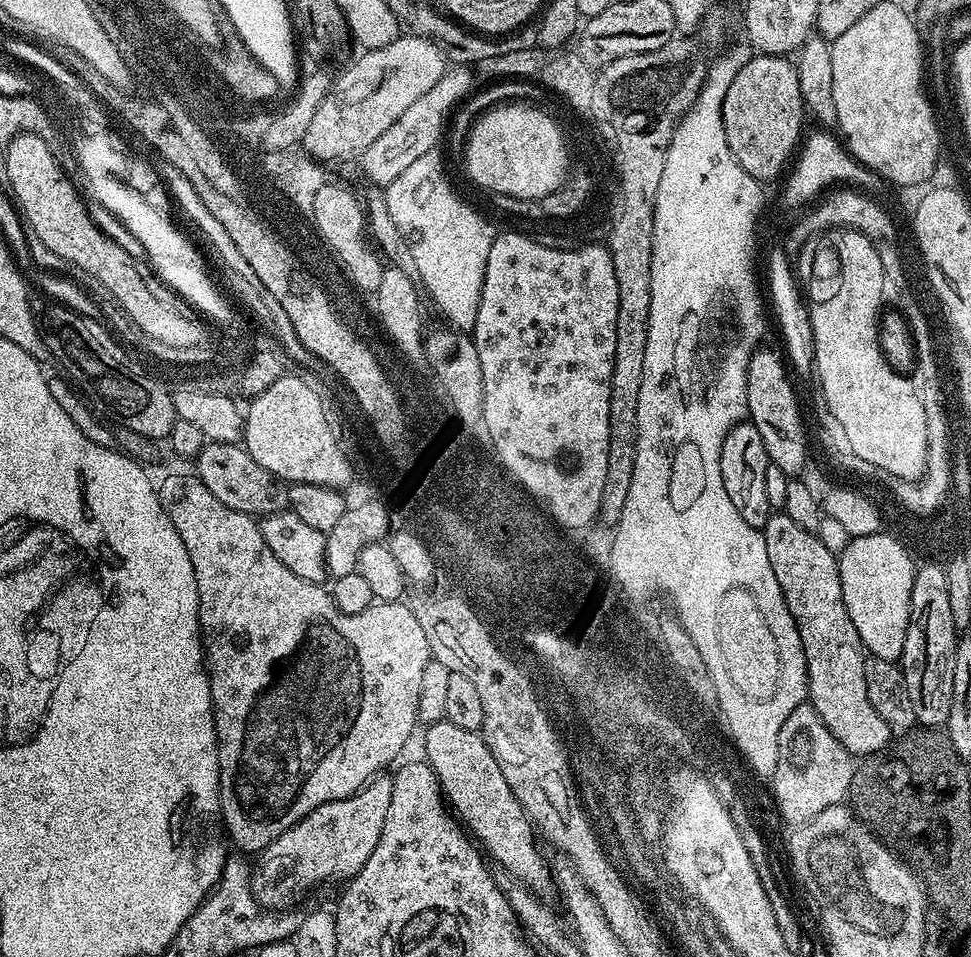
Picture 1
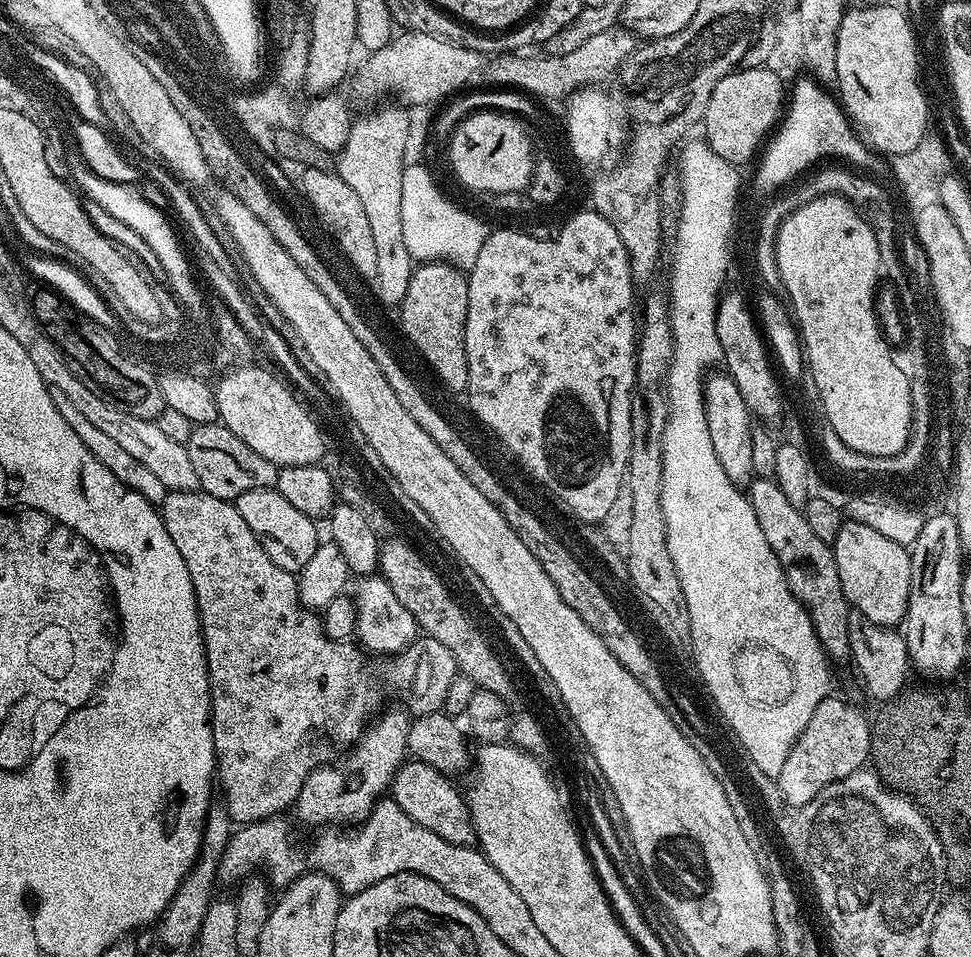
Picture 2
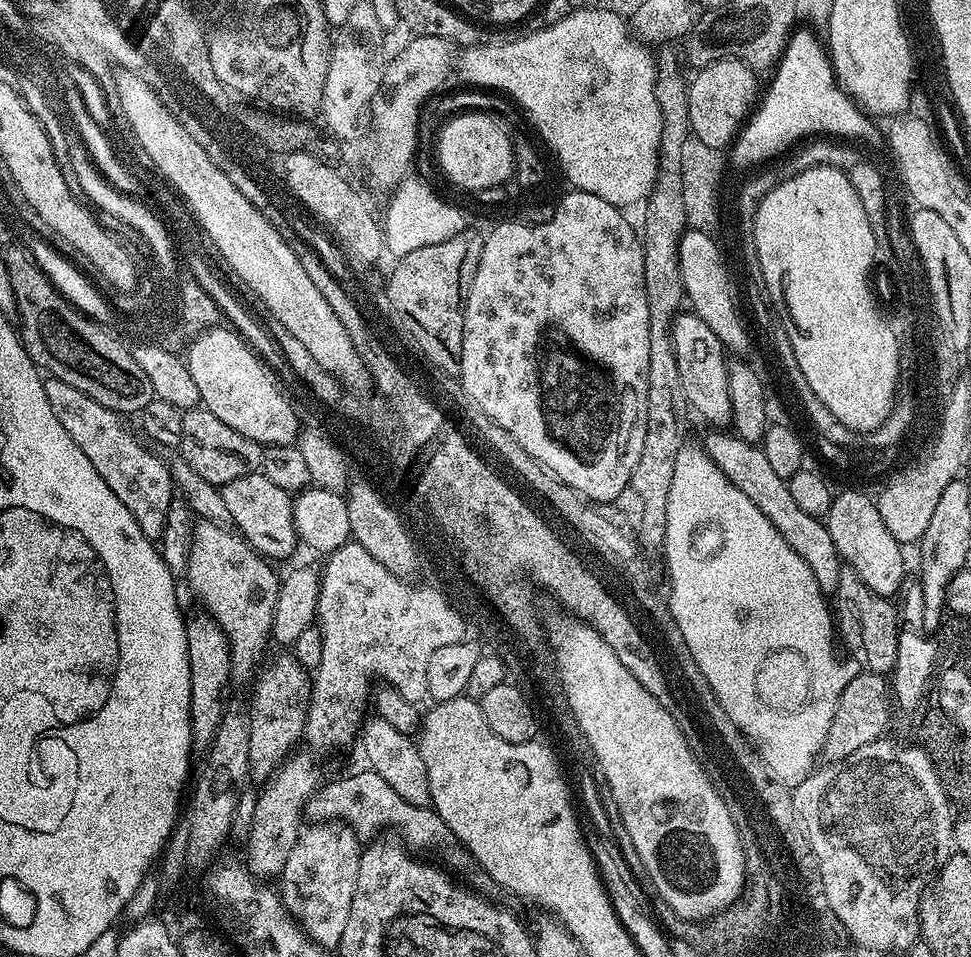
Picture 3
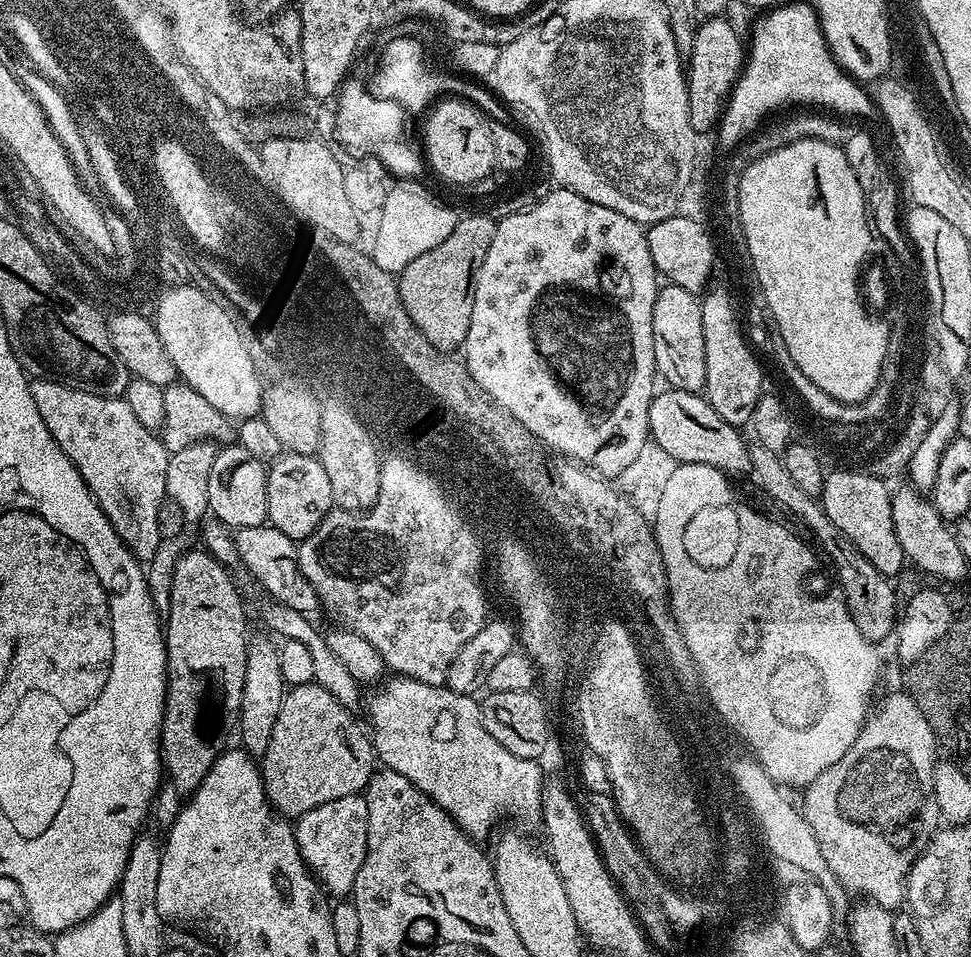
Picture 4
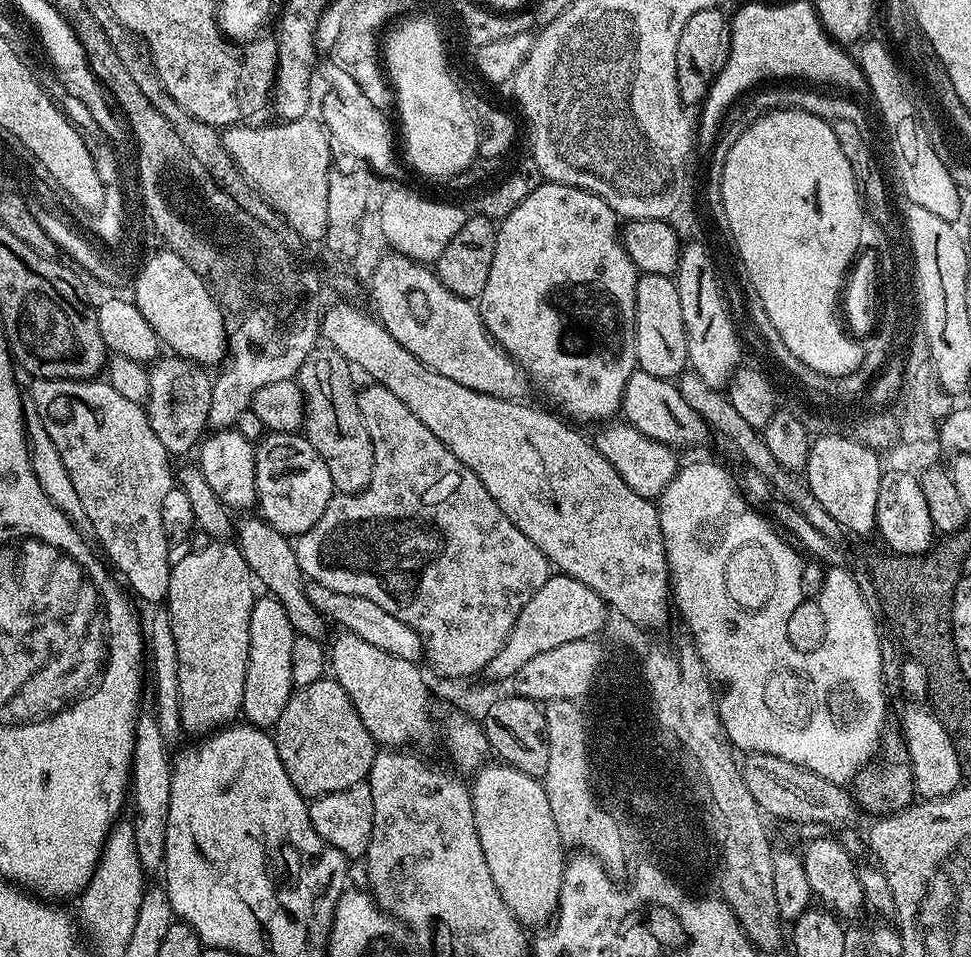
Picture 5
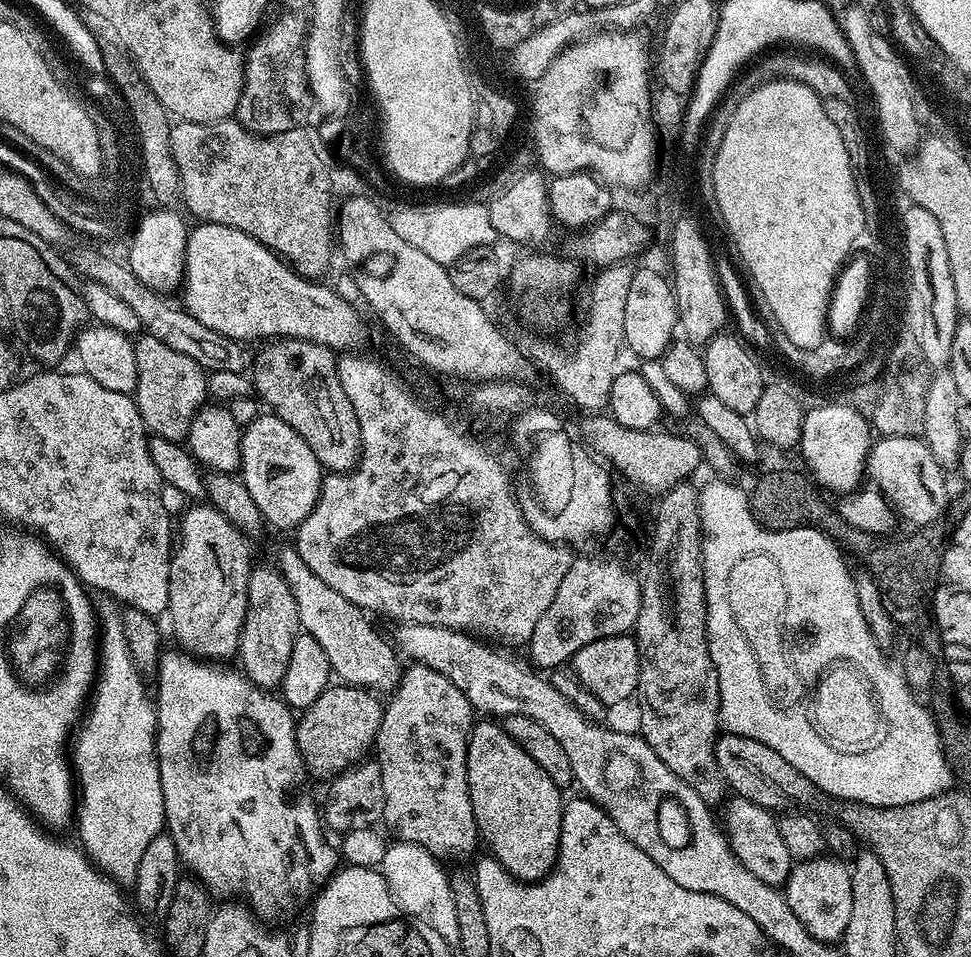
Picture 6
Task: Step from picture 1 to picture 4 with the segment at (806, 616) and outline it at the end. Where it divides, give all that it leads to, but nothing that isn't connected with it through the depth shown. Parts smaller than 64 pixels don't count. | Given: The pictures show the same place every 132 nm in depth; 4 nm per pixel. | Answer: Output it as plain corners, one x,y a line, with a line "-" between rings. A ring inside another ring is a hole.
665,387
657,391
649,412
650,439
662,446
671,458
682,464
705,464
735,478
739,472
751,473
749,441
744,441
741,429
730,426
710,406
699,392

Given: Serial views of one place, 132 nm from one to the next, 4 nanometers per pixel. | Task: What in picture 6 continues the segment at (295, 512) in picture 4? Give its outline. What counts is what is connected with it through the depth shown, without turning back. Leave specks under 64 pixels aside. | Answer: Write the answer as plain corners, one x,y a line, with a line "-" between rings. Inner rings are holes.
261,414
241,431
238,472
261,517
276,528
299,528
320,497
322,469
314,450
285,420
271,414

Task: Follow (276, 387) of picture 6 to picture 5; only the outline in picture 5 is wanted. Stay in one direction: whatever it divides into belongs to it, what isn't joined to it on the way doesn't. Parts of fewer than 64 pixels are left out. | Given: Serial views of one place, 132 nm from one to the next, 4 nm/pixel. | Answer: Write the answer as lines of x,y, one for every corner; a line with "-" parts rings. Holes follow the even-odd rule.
317,346
298,375
301,394
304,396
303,435
322,454
326,470
330,470
333,489
337,493
360,492
370,482
374,466
374,446
362,422
356,401
357,385
352,385
353,369
345,356
327,346

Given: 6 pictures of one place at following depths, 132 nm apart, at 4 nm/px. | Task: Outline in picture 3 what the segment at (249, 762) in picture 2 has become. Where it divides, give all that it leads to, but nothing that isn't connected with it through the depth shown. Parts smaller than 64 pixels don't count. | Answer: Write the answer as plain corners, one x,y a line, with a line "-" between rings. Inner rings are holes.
200,520
193,527
186,579
188,578
193,594
200,599
199,607
212,616
214,622
218,622
222,634
226,634
232,671
237,677
246,675
263,658
264,647
270,644
274,602
278,602
281,582
281,577
276,576
275,570
271,567
273,565
259,552
253,550
247,540
231,527
215,524
209,520
-
291,655
280,656
260,677
252,688
252,700
250,699
250,766
251,775
260,779
260,782
268,780
273,772
288,759
295,749
296,743
301,743
304,735
304,723
308,721
308,698
310,695
310,676
299,662

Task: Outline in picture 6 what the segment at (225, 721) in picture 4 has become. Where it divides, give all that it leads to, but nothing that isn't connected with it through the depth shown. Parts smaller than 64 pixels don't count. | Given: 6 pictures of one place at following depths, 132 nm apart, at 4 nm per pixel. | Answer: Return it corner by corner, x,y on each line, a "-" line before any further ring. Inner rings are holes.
196,502
184,512
184,521
178,524
178,543
170,562
170,594
167,619
172,619
175,640
185,652
201,660
228,662
240,651
240,636
247,612
247,591
254,569
252,552
248,549
249,537
235,528
211,502

